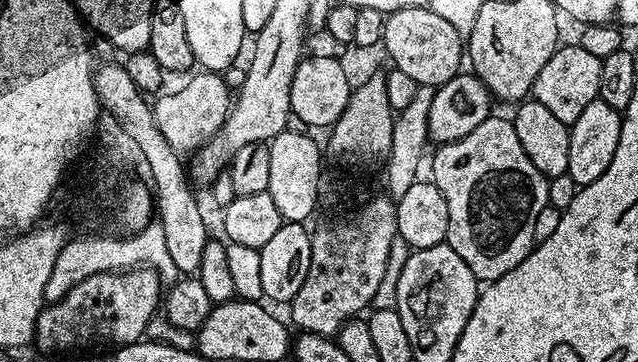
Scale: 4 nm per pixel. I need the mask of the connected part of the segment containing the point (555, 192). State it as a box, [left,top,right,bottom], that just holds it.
[548,97,621,211]

